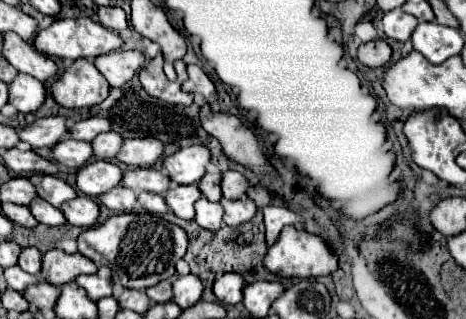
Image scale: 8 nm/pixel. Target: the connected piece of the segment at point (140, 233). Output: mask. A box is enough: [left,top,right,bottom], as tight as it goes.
[79,213,187,289]

